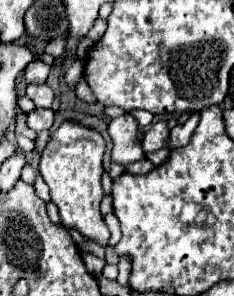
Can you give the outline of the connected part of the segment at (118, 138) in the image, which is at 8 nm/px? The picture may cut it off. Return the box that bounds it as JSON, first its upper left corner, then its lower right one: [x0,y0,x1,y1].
[108,113,146,165]

